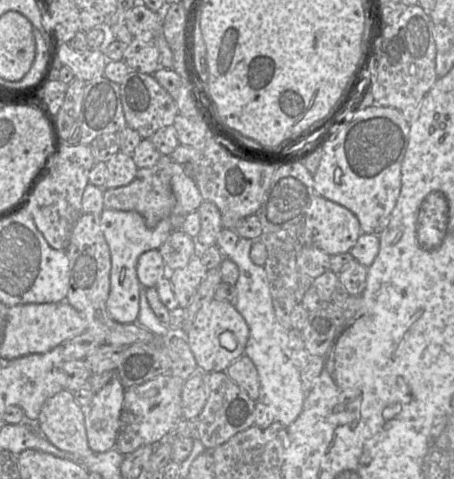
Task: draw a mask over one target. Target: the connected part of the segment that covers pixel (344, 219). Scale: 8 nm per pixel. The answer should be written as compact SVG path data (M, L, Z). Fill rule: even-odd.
M319 194L312 197L305 217L313 245L328 255L349 252L363 233L349 209Z

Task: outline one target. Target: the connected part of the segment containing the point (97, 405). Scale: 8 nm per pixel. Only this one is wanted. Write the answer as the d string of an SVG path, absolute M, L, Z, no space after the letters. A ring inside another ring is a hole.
M113 377L95 393L90 404L83 407L88 444L93 452L103 453L115 448L125 390L118 377Z

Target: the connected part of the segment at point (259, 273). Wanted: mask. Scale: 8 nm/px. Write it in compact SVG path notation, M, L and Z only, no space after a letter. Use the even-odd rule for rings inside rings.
M240 238L233 252L226 257L235 262L239 269L234 305L249 326L249 338L244 355L253 361L258 371L260 393L257 401L270 407L274 411L276 421L288 427L300 415L306 392L302 388L300 370L286 355L288 332L276 319L266 271L250 258L253 243L254 240Z

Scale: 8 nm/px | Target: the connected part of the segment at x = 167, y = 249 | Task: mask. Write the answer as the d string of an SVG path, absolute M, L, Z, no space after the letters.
M173 229L158 251L168 270L176 270L185 267L195 255L195 241L181 229Z

